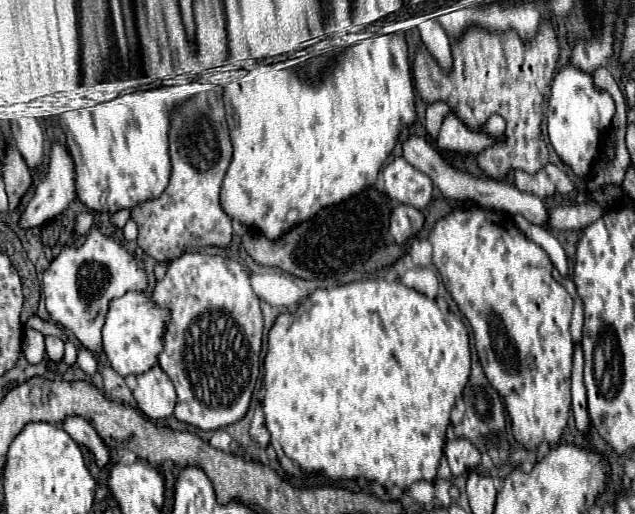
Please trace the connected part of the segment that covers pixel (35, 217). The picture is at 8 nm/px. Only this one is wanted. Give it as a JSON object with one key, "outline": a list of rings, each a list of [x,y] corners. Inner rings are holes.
{"outline":[[[52,145],[50,167],[42,183],[36,187],[34,197],[20,213],[18,225],[34,229],[60,215],[74,199],[74,163],[66,147]]]}

